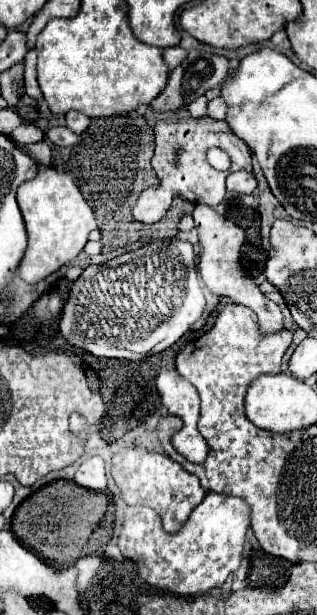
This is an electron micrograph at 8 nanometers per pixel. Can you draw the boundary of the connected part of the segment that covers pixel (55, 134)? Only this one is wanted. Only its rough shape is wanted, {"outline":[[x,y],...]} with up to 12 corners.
{"outline":[[52,127],[48,135],[56,147],[72,147],[78,137],[68,127]]}

